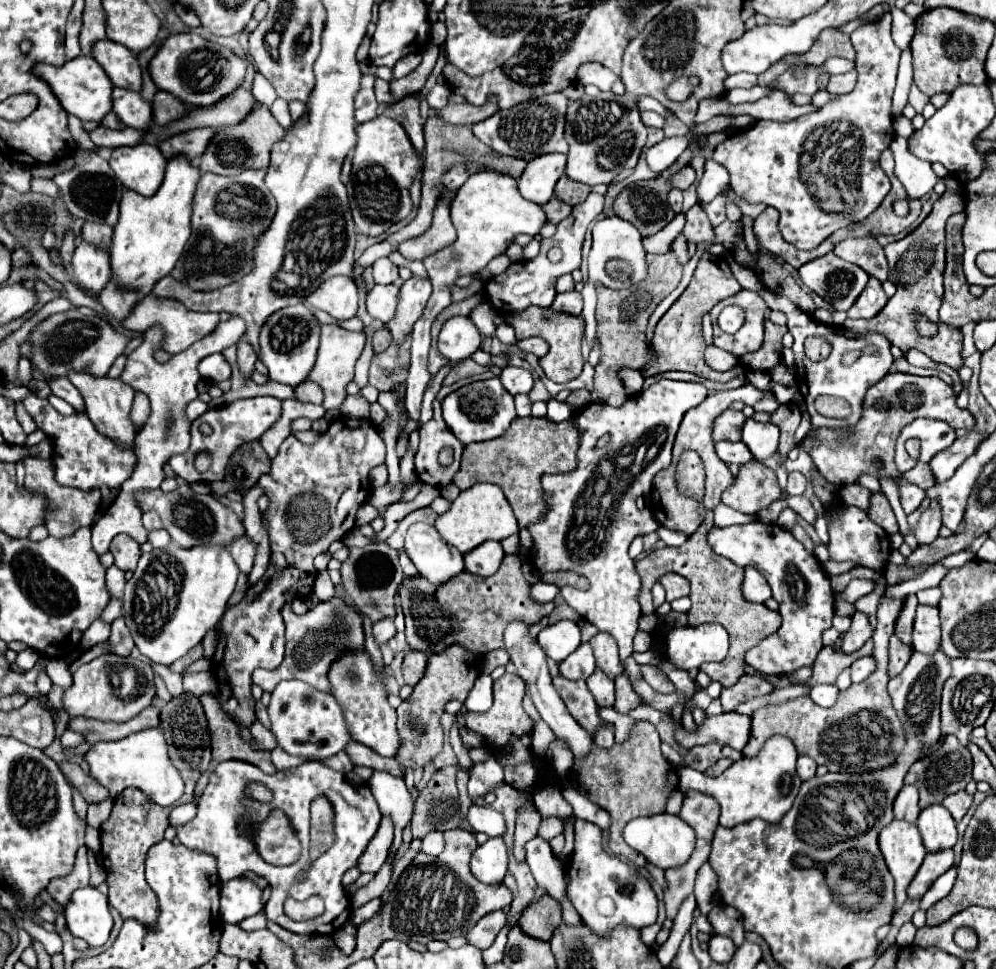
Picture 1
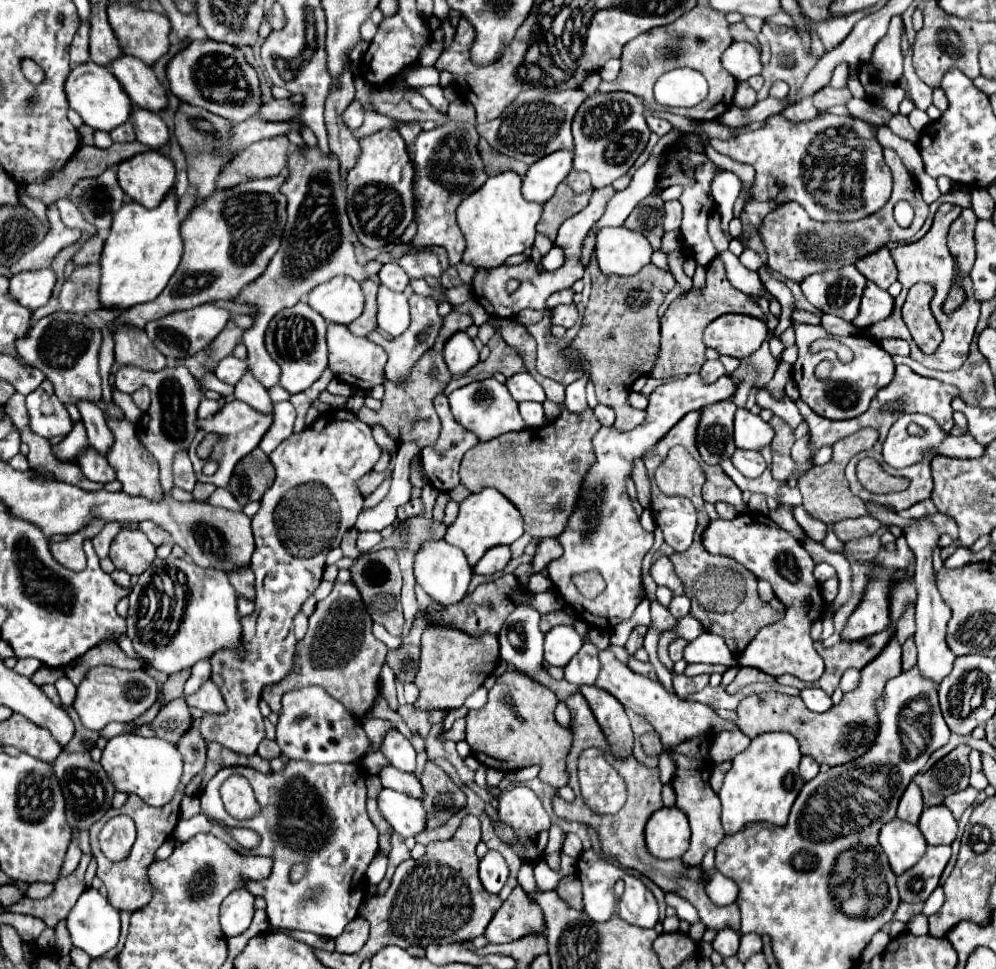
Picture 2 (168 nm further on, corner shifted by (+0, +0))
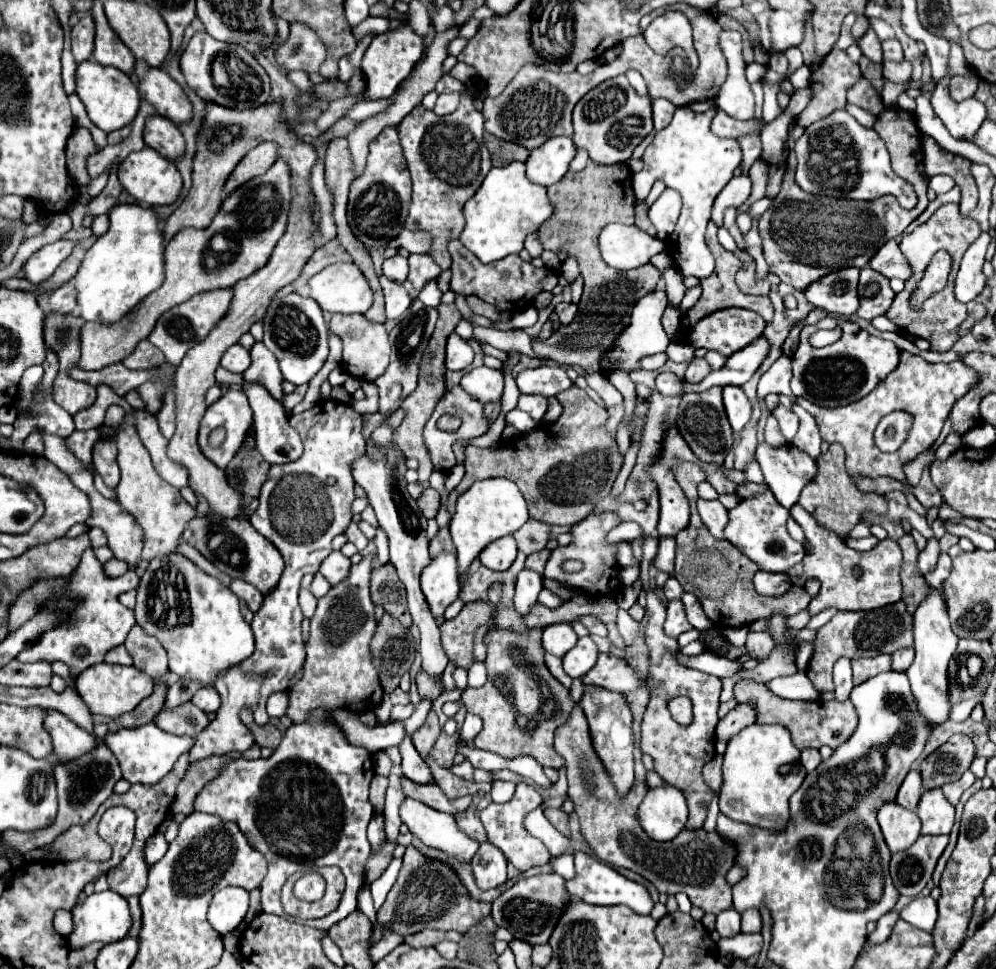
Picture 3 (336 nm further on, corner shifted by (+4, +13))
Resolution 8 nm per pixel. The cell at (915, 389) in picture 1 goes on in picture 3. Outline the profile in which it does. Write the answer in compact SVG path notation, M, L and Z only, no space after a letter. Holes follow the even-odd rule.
M903 352L897 370L893 370L885 380L881 380L875 386L875 390L865 398L861 398L859 402L853 402L843 408L821 408L807 402L805 398L799 398L799 406L803 406L817 420L821 438L825 442L829 444L839 442L845 448L845 454L847 454L845 466L849 476L857 476L857 474L869 476L869 478L889 476L905 482L903 466L935 444L957 398L963 398L969 392L969 388L973 388L977 382L979 382L977 372L973 372L961 360L955 360L951 364L929 364L921 356ZM895 410L903 410L911 414L913 426L909 430L907 442L903 442L903 446L897 452L889 454L889 452L877 450L873 442L873 432L881 422L881 418Z

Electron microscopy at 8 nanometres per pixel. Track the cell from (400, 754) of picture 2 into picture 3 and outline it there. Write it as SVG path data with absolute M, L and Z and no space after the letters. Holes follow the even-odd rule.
M409 736L399 744L399 748L401 748L401 754L403 754L403 762L401 762L403 774L411 782L417 782L417 784L433 784L435 782L433 780L433 774L431 774L429 766L425 764L425 760L417 754L417 750L415 750L415 746L413 746L413 742L411 742Z

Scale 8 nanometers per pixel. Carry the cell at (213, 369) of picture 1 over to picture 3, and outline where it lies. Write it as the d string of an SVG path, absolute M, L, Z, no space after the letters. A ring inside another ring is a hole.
M233 344L221 358L221 366L231 370L231 372L245 372L251 364L251 358L249 358L249 350L245 350L241 344Z

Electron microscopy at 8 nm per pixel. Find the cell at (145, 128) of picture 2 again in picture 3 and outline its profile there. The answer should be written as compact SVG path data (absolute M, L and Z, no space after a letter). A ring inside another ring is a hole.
M151 116L145 124L145 144L159 152L167 160L177 160L185 154L185 140L179 132L179 128L163 118L163 116Z

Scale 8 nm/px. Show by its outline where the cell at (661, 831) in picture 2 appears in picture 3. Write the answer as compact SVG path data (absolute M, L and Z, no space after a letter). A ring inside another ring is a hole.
M669 784L649 788L643 802L639 804L641 828L653 840L673 840L687 822L687 804L681 790Z

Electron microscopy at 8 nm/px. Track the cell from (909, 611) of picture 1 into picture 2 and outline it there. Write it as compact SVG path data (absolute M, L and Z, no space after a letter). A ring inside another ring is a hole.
M909 637L909 639L903 643L903 671L911 669L915 663L917 663L917 649L915 649L913 637Z

